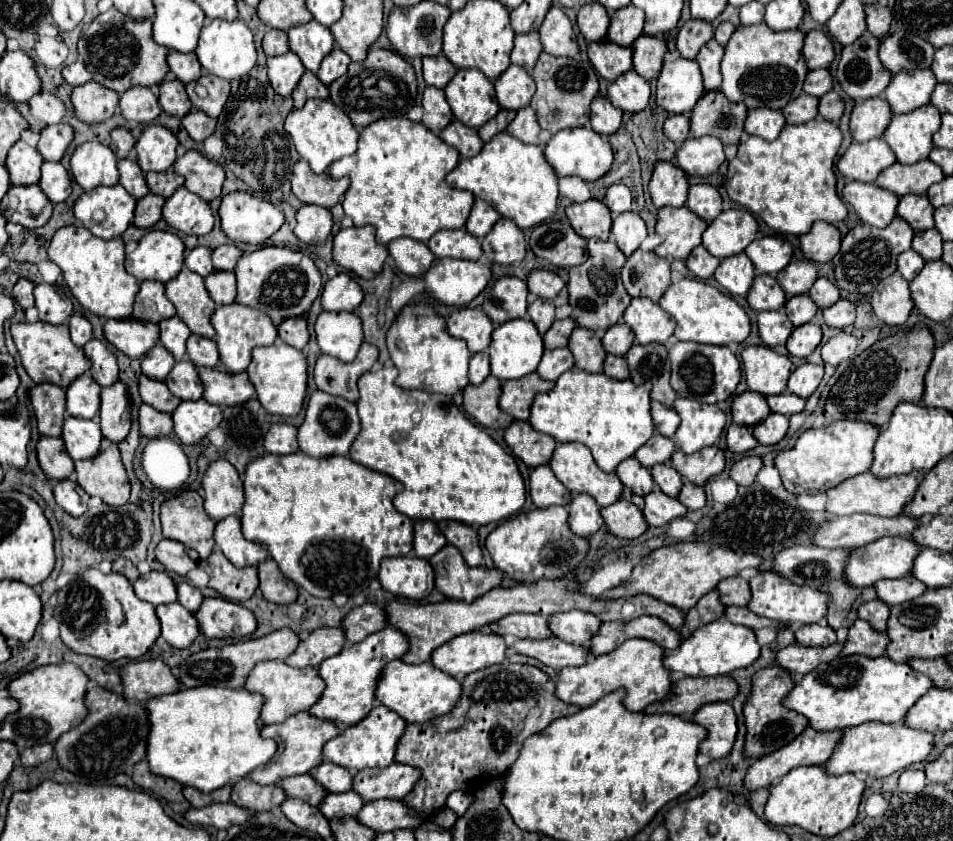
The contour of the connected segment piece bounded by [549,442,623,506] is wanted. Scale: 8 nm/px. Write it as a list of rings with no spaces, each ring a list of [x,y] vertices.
[[[571,442],[571,444],[559,444],[553,452],[553,458],[549,462],[553,474],[557,476],[559,482],[563,482],[563,486],[567,486],[567,490],[571,490],[573,494],[589,494],[593,496],[593,500],[599,504],[599,506],[611,506],[613,502],[619,500],[621,496],[621,490],[623,490],[623,484],[621,480],[617,478],[615,472],[603,472],[599,470],[599,466],[595,464],[593,456],[591,456],[591,450],[579,442]]]

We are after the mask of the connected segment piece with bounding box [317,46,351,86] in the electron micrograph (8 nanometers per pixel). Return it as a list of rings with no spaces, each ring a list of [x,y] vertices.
[[[335,46],[335,48],[331,50],[331,54],[327,54],[327,56],[323,58],[323,62],[321,62],[321,68],[319,68],[319,72],[317,72],[319,80],[321,80],[325,86],[329,86],[335,78],[339,78],[341,74],[345,74],[349,62],[351,62],[349,56]]]

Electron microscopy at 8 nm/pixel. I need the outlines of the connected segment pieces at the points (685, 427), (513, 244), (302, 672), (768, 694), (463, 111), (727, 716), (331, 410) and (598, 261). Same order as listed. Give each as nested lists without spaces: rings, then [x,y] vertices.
[[[677,398],[673,410],[681,418],[681,424],[675,432],[681,452],[693,454],[705,446],[717,444],[727,420],[723,410],[689,398]]]
[[[499,218],[493,230],[483,238],[483,252],[489,262],[495,264],[513,264],[525,258],[527,246],[523,230],[507,218]]]
[[[267,660],[267,662],[259,662],[259,666],[255,666],[255,670],[251,670],[251,678],[247,678],[245,688],[249,692],[259,692],[265,698],[265,704],[261,710],[261,722],[275,724],[275,722],[287,720],[295,712],[309,710],[321,698],[325,684],[323,684],[323,678],[319,676],[317,668],[313,668],[313,666],[293,668],[293,666],[287,666],[283,660]]]
[[[769,666],[759,670],[753,676],[753,692],[745,702],[745,726],[747,726],[747,736],[745,736],[745,752],[747,756],[765,756],[771,754],[773,750],[785,746],[791,742],[795,736],[799,736],[805,726],[809,724],[803,714],[797,714],[795,710],[785,708],[781,702],[783,698],[791,692],[795,686],[793,674],[781,666]]]
[[[457,70],[445,86],[445,96],[453,116],[471,128],[483,126],[501,110],[495,102],[493,82],[479,70]]]
[[[713,702],[699,708],[693,722],[707,728],[705,742],[699,744],[699,752],[711,758],[725,758],[731,754],[737,736],[737,716],[729,702]]]
[[[317,390],[311,394],[307,402],[305,420],[297,430],[297,442],[299,442],[299,450],[305,454],[311,454],[313,458],[333,456],[333,454],[347,456],[347,450],[351,442],[355,440],[357,432],[359,432],[359,416],[357,416],[355,404],[351,404],[345,398],[331,396],[331,394]]]
[[[599,238],[589,240],[587,252],[589,252],[587,262],[569,268],[569,282],[567,282],[569,304],[573,308],[573,318],[579,326],[601,334],[609,326],[619,322],[619,318],[623,316],[625,308],[631,302],[631,298],[623,290],[623,284],[619,282],[619,270],[623,268],[625,254],[615,246],[613,240],[603,242]]]

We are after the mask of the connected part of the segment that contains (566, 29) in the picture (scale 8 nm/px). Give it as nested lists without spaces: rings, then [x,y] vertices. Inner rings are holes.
[[[551,6],[541,28],[539,38],[543,44],[543,52],[553,56],[575,56],[579,52],[579,46],[573,38],[573,26],[565,12],[557,6]]]

